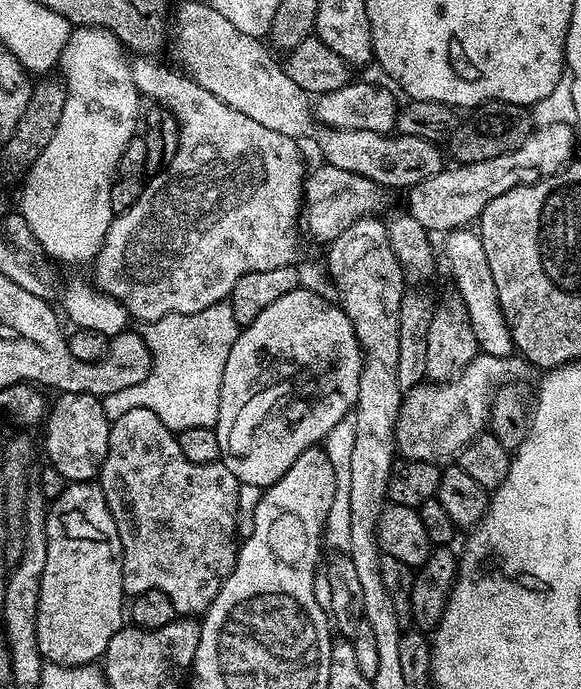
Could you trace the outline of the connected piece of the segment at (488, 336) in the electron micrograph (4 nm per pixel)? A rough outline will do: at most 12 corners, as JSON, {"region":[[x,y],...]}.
{"region":[[454,228],[444,256],[479,351],[513,355],[479,231]]}

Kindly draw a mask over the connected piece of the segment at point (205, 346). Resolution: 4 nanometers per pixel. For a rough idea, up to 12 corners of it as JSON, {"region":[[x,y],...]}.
{"region":[[228,302],[145,323],[152,369],[103,397],[108,421],[154,410],[215,428],[240,329]]}

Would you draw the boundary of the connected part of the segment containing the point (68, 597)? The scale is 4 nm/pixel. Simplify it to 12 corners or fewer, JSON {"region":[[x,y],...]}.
{"region":[[99,483],[46,508],[41,657],[78,668],[126,624]]}

